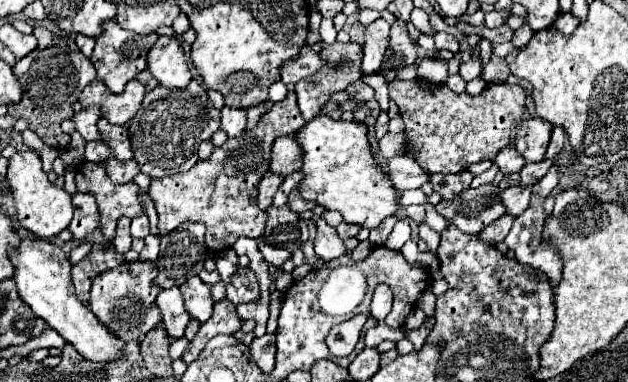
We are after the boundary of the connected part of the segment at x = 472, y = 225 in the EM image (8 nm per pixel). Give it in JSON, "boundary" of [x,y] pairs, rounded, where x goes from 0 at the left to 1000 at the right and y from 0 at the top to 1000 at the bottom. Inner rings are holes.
{"boundary":[[[771,482],[764,492],[742,492],[720,524],[704,524],[694,555],[713,571],[729,602],[742,613],[761,613],[780,581],[803,560],[803,539],[790,524],[793,492]]]}

